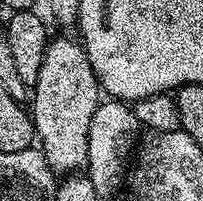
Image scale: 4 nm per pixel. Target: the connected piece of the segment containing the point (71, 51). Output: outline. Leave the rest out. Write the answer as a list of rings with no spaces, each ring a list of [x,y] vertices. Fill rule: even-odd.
[[[59,36],[56,40],[54,37],[45,50],[45,62],[41,62],[41,74],[37,74],[37,82],[33,85],[33,99],[29,104],[31,119],[35,122],[38,147],[52,172],[75,174],[86,169],[89,154],[89,122],[93,122],[93,114],[99,103],[101,103],[99,79],[95,76],[82,43],[78,39],[70,40],[67,36]]]

